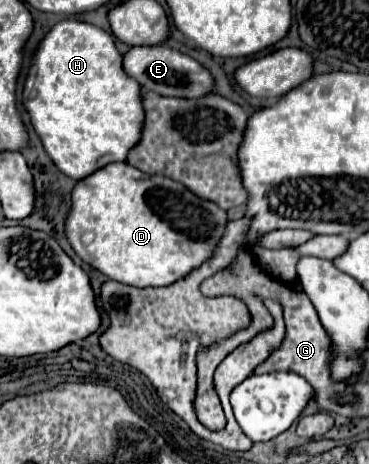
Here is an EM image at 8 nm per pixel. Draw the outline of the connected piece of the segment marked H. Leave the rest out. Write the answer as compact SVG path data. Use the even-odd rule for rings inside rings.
M77 19L57 23L41 41L25 81L23 103L49 157L65 175L75 181L89 177L91 173L99 171L99 167L109 163L127 161L129 151L139 145L145 127L143 89L123 71L123 53L117 49L115 37L101 27Z

